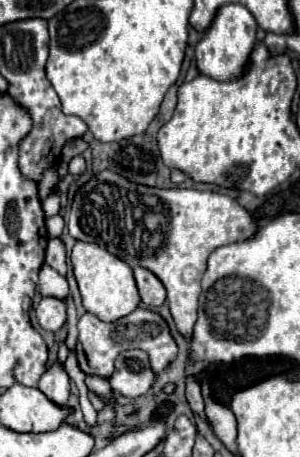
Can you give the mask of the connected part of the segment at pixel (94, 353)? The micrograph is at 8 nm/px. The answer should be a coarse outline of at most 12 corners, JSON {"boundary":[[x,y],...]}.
{"boundary":[[136,308],[106,324],[78,320],[80,368],[112,376],[116,356],[148,352],[162,372],[178,354],[164,318]]}

